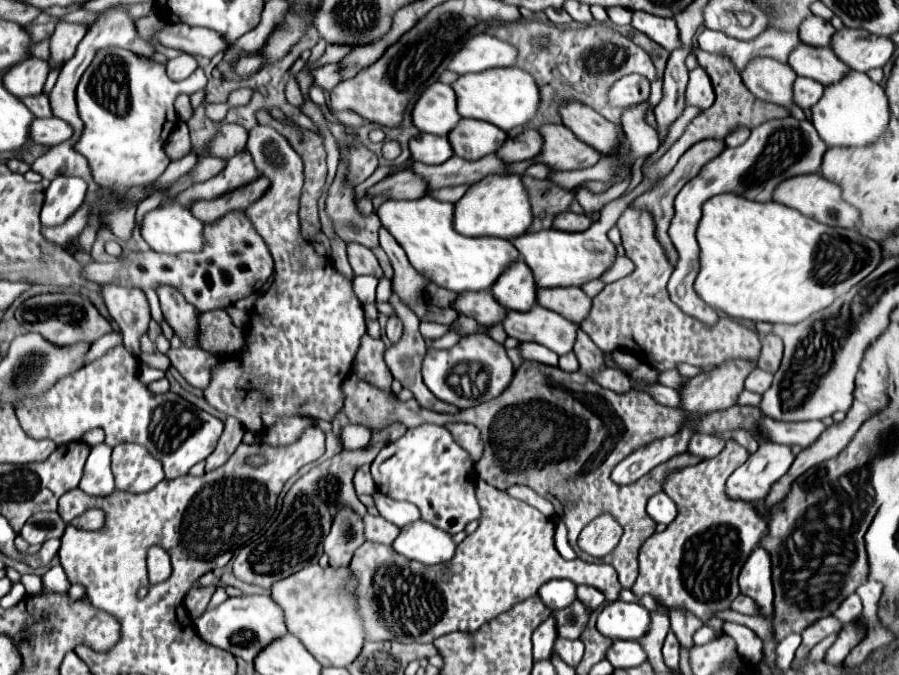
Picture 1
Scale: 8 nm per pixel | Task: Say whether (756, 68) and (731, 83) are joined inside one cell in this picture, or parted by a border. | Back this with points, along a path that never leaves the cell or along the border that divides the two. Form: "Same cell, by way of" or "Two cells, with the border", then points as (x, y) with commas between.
Two cells, with the border (740, 71), (743, 84), (745, 84), (749, 92), (753, 93), (755, 98), (763, 102), (779, 104), (780, 107), (788, 108), (792, 117)

